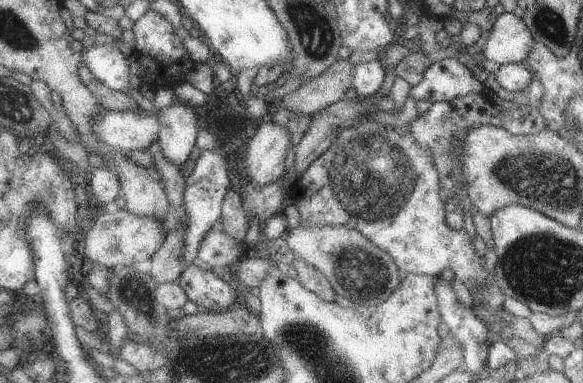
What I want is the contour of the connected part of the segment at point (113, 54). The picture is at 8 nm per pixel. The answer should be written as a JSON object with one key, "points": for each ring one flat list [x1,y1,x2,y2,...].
{"points":[[114,44,88,46,82,51,82,60,108,89,123,93,140,86,130,74,128,59]]}

